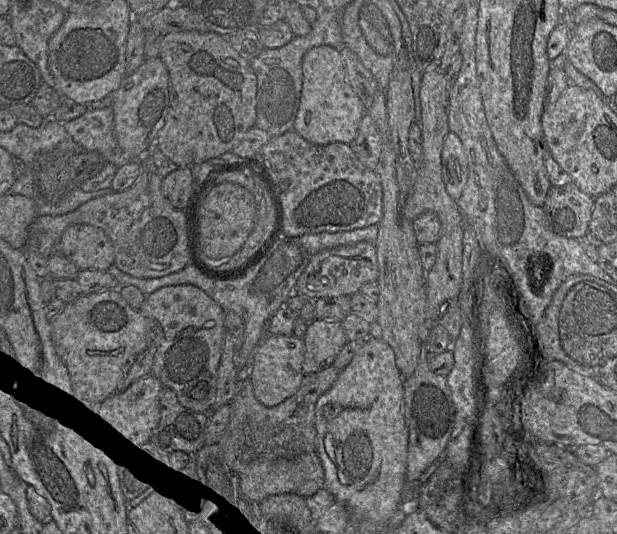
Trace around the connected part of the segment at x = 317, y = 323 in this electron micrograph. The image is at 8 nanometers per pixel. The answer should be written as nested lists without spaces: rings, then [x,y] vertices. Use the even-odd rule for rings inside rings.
[[[315,319],[308,324],[304,341],[304,375],[319,372],[331,366],[348,342],[342,322]]]

